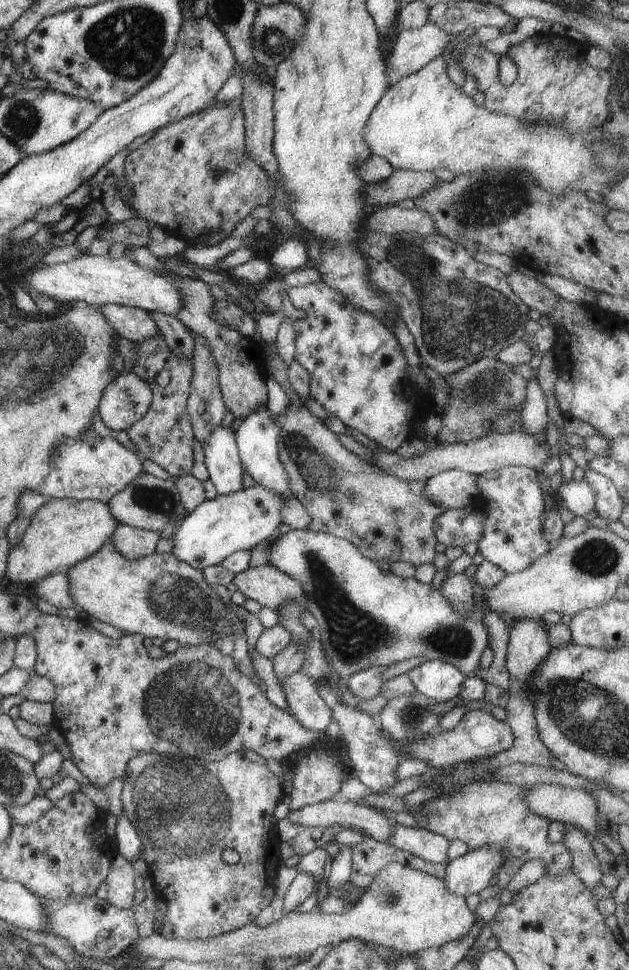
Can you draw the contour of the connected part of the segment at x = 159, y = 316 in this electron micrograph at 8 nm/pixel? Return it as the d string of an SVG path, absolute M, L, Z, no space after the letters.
M150 312L150 316L156 322L156 326L170 346L170 350L176 356L184 356L184 358L191 360L194 354L194 338L190 334L190 329L175 315Z

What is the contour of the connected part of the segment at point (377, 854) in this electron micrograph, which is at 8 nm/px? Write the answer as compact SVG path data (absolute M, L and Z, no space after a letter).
M368 835L365 837L360 844L352 847L353 864L350 874L350 882L362 890L372 884L372 880L380 872L380 868L384 868L386 864L392 864L392 862L410 866L442 879L446 874L447 863L432 864L410 852L392 846L388 841L377 841Z

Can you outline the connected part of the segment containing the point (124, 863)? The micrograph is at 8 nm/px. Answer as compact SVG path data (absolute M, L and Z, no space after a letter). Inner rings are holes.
M120 854L114 855L106 880L108 885L107 900L112 906L124 909L135 908L134 878L137 875L138 872L132 867L130 861Z

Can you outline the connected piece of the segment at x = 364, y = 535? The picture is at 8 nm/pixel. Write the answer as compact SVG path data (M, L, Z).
M289 404L280 415L270 415L270 418L280 426L278 454L288 472L290 488L312 518L307 528L309 531L322 531L349 540L375 563L384 559L390 563L402 560L418 567L420 564L434 562L437 538L433 524L436 516L445 510L442 510L440 504L424 498L427 480L400 480L396 476L384 474L382 468L372 466L370 462L346 449L338 440L338 435L331 432L306 407Z

